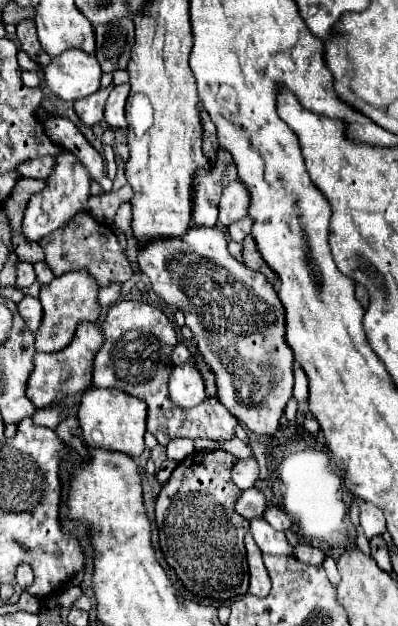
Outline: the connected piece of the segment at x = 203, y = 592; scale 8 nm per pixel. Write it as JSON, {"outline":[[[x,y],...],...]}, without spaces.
{"outline":[[[225,450],[189,454],[181,464],[177,464],[169,482],[161,488],[155,504],[155,518],[159,524],[159,544],[167,564],[175,570],[175,574],[183,584],[193,586],[199,598],[211,598],[221,602],[245,594],[249,586],[249,568],[243,542],[249,530],[249,520],[245,520],[235,512],[235,502],[241,496],[241,490],[231,480],[231,466],[235,462],[237,458]]]}

